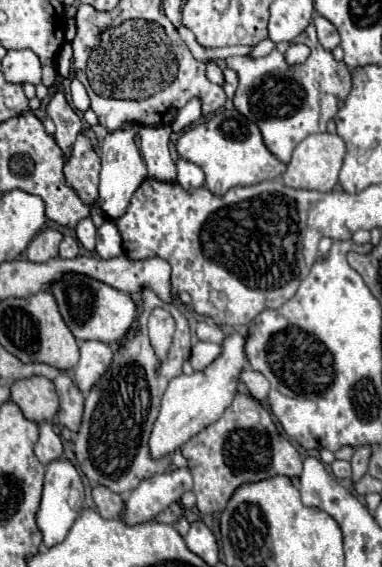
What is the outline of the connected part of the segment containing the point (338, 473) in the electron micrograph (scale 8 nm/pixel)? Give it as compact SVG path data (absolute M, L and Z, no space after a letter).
M335 460L335 462L331 464L331 470L333 470L335 478L339 478L339 480L347 480L347 478L351 478L351 464L349 464L349 462Z

